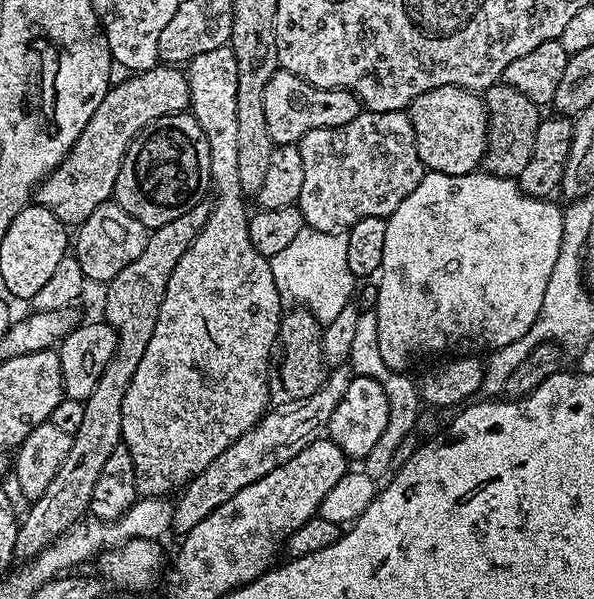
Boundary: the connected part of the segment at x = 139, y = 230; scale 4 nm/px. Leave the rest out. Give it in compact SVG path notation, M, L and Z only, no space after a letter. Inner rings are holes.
M107 201L101 203L84 222L77 224L78 236L72 239L72 254L80 261L80 269L86 274L91 284L105 285L111 283L127 265L132 265L140 253L144 253L144 245L148 245L150 231L132 213L128 213L119 203Z

